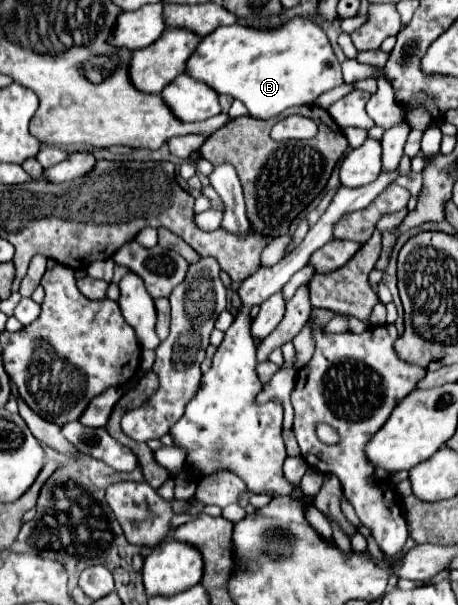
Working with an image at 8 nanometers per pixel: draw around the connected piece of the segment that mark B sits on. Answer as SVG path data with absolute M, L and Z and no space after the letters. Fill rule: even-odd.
M292 17L280 27L274 29L254 29L240 23L220 27L214 33L206 35L198 45L196 53L188 59L186 73L198 81L208 83L216 93L228 93L234 99L240 99L252 117L270 119L296 105L312 105L318 95L342 85L340 63L330 47L330 41L320 25L306 17Z

